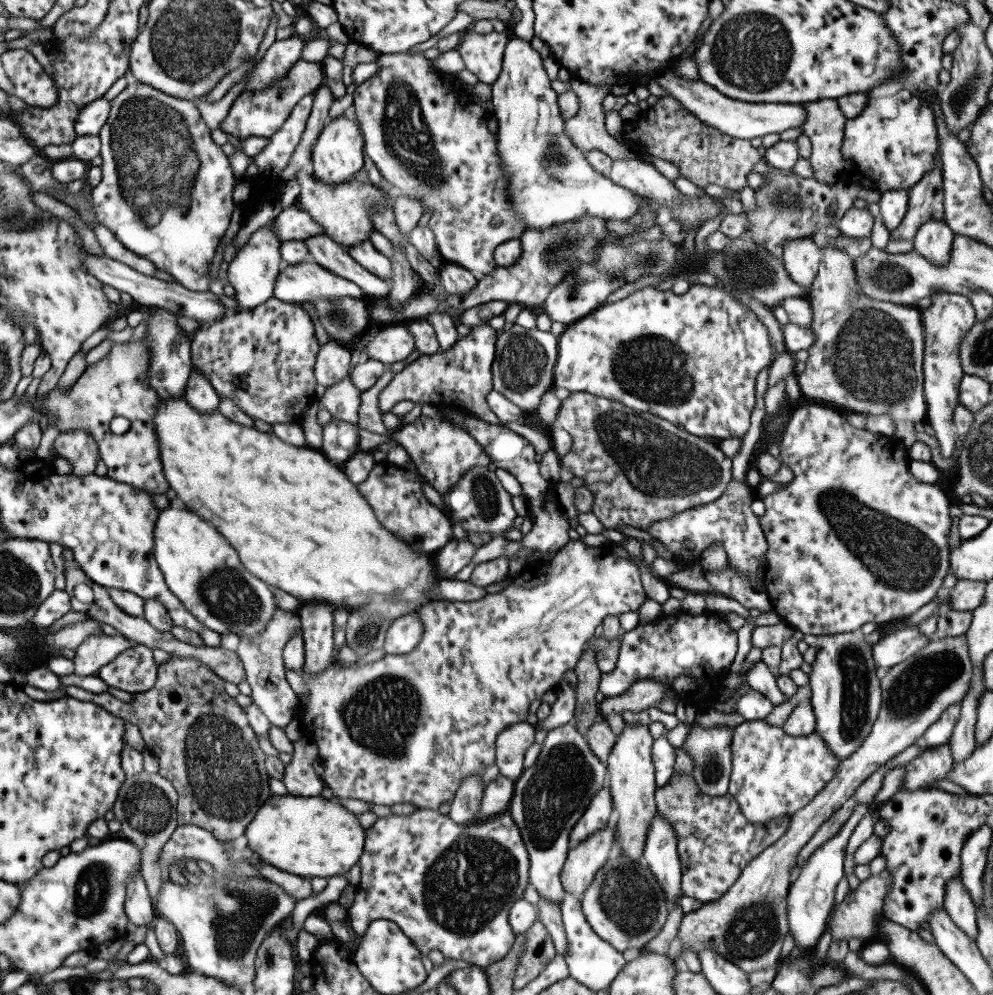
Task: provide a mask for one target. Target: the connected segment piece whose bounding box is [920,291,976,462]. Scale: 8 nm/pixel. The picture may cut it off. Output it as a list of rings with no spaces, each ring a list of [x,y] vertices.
[[[933,291],[930,294],[931,303],[920,311],[921,325],[923,326],[923,358],[922,358],[922,390],[925,399],[925,421],[933,429],[933,436],[937,439],[940,448],[939,462],[949,460],[951,452],[958,445],[957,435],[949,429],[952,425],[951,416],[958,404],[958,389],[961,378],[964,376],[959,366],[957,347],[963,341],[967,330],[973,327],[976,318],[974,308],[966,296],[960,294]]]

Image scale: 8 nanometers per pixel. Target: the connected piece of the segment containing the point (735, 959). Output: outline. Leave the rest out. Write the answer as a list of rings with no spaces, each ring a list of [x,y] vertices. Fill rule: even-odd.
[[[965,634],[931,640],[922,650],[894,664],[879,679],[882,706],[859,748],[840,761],[836,775],[824,789],[803,809],[790,816],[789,827],[781,839],[750,860],[727,892],[681,917],[676,932],[681,949],[695,954],[703,949],[711,949],[746,973],[779,963],[782,942],[788,932],[786,892],[789,875],[797,866],[799,850],[817,832],[817,828],[853,795],[860,782],[895,754],[911,746],[945,708],[964,698],[972,674]]]

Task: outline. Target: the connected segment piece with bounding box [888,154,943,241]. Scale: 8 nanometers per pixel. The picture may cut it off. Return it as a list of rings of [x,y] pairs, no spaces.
[[[934,156],[934,168],[923,178],[911,185],[907,190],[907,208],[902,221],[888,231],[890,238],[900,238],[911,241],[922,222],[930,218],[942,219],[942,176],[940,171],[940,157]]]

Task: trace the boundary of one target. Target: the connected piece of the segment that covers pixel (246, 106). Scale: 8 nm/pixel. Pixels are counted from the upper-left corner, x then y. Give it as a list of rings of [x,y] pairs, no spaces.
[[[296,60],[289,68],[288,73],[285,73],[284,77],[276,82],[276,85],[269,85],[267,88],[255,92],[239,93],[231,103],[227,116],[221,120],[219,130],[238,140],[249,136],[269,138],[279,131],[295,103],[306,94],[313,93],[323,80],[324,72],[321,63]]]

